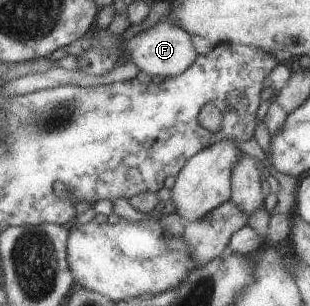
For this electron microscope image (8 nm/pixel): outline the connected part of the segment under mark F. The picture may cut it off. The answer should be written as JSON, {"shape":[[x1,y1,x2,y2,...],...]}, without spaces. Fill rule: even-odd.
{"shape":[[163,20,151,29,138,33,127,42,127,47,129,47,129,61,135,63,140,71,144,71,156,80,173,78,184,73,198,57,192,42,192,35]]}

